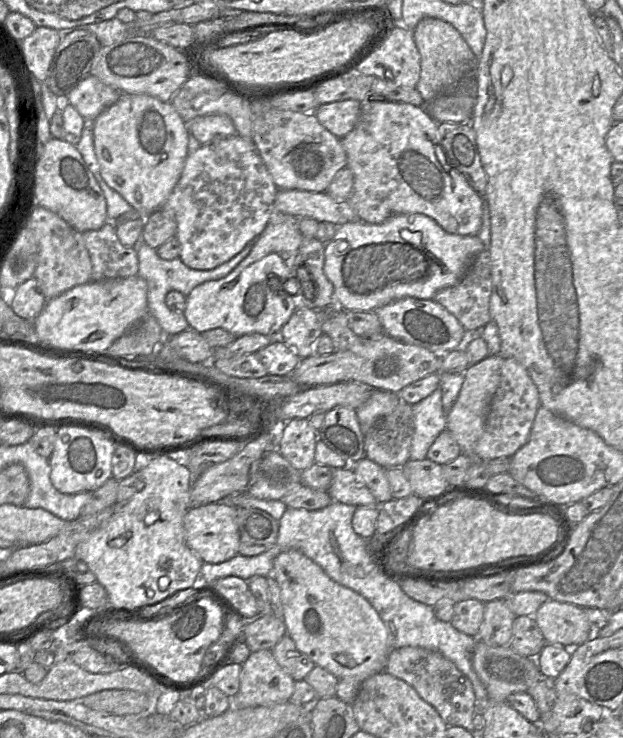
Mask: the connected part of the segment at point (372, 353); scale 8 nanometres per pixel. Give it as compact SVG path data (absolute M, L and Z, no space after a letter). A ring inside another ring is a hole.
M384 335L379 339L363 338L352 347L327 355L312 354L300 360L291 378L301 386L327 385L358 381L375 389L398 393L409 384L439 372L441 355L414 344Z

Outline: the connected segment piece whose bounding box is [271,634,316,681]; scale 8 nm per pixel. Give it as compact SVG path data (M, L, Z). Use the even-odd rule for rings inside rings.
M288 634L283 636L271 651L279 665L295 681L305 679L316 665L308 655L297 648Z

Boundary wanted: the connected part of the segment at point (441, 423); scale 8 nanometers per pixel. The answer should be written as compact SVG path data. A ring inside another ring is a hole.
M439 386L429 396L412 405L414 434L410 447L410 460L427 458L430 446L446 429L446 414L442 404L442 390Z

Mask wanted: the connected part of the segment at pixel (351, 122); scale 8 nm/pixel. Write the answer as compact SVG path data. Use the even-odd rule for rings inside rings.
M347 99L321 104L314 114L323 127L341 139L353 130L360 111L361 103L358 100Z

